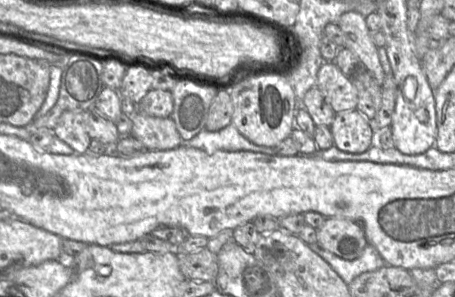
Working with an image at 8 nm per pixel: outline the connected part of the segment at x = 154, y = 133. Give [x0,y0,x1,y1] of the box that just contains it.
[127,111,183,150]

